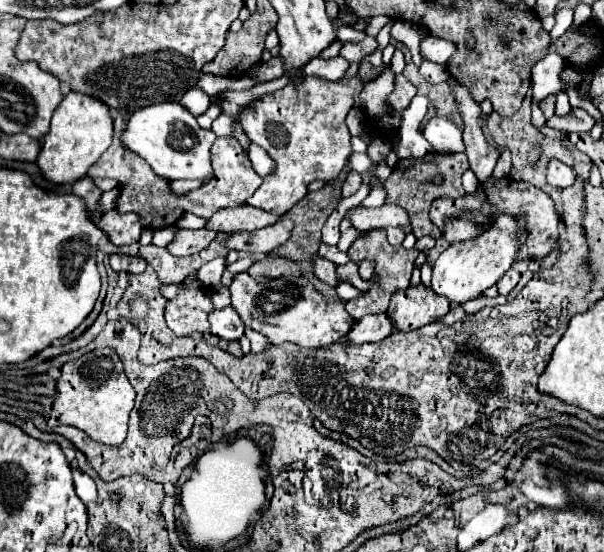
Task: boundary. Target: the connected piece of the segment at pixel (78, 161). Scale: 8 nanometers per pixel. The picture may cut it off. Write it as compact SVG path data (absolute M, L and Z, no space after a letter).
M69 92L53 114L51 130L41 140L41 152L37 156L37 166L41 176L51 184L73 184L87 176L91 164L109 148L113 136L113 118L103 102L83 96L79 92Z

